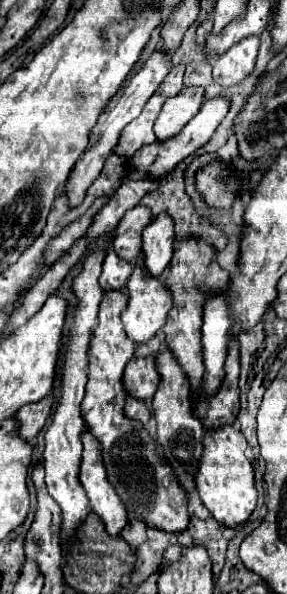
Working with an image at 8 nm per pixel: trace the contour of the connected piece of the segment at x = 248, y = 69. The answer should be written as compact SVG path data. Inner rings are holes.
M256 36L244 38L236 46L232 46L224 56L220 56L214 62L214 70L212 70L214 82L220 84L222 88L228 88L246 80L254 72L258 46L260 40Z

